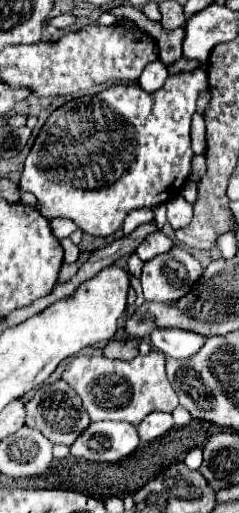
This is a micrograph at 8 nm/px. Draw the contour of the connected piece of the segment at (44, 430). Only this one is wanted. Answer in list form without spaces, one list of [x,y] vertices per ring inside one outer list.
[[[60,379],[56,383],[46,383],[34,391],[30,401],[26,403],[26,423],[24,425],[30,429],[38,429],[52,443],[72,445],[74,439],[90,425],[90,417],[84,411],[78,393],[66,381]]]

